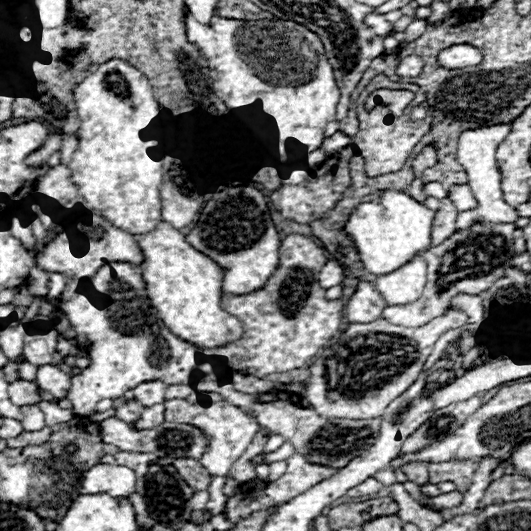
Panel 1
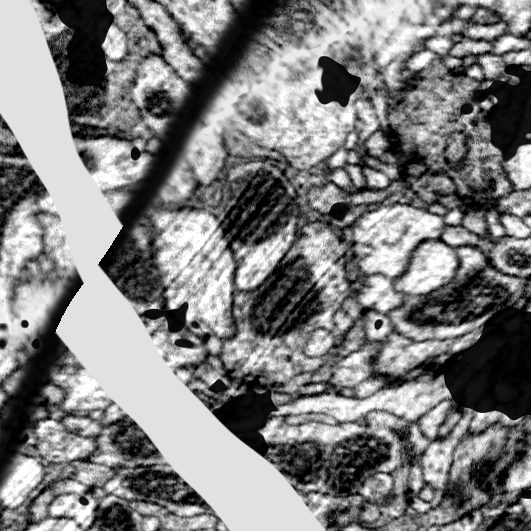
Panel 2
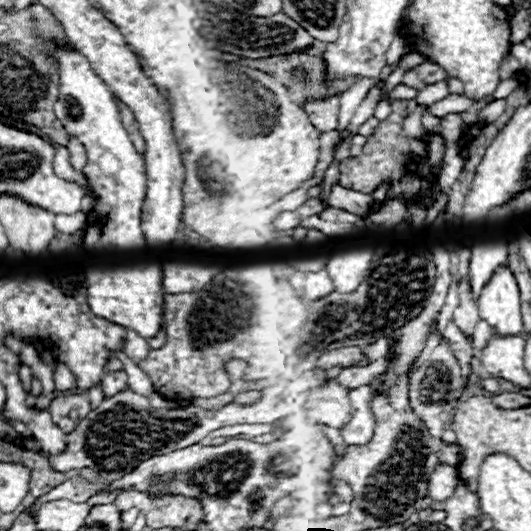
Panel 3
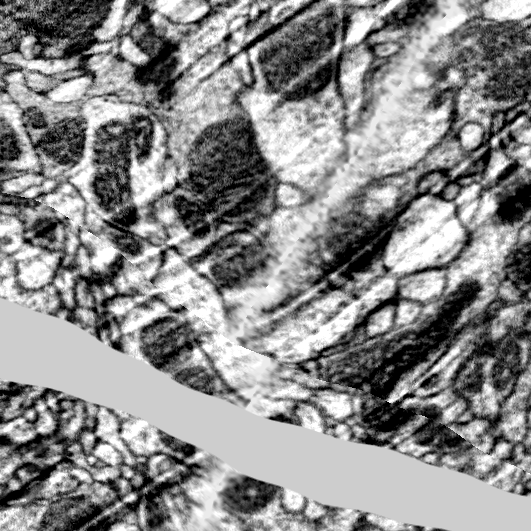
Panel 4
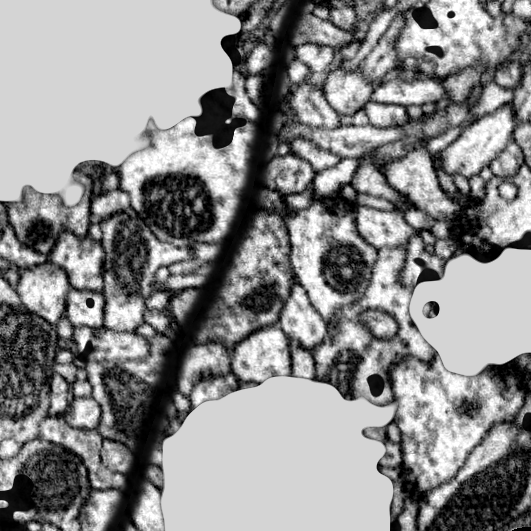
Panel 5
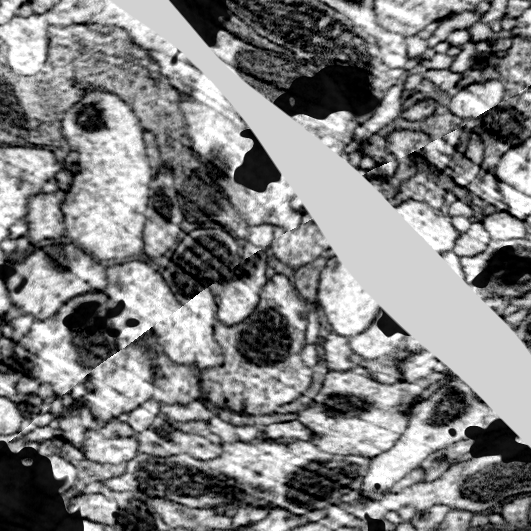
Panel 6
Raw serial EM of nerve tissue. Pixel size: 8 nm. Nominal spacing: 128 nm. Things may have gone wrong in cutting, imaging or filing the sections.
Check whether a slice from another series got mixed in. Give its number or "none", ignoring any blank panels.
5

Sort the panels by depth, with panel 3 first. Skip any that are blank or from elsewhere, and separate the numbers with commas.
3, 2, 6, 1, 4

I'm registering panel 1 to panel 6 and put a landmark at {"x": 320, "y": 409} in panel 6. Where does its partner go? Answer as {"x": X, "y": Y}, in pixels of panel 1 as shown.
{"x": 338, "y": 360}

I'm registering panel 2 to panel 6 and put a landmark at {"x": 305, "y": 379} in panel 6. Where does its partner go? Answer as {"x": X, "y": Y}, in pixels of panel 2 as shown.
{"x": 332, "y": 343}

